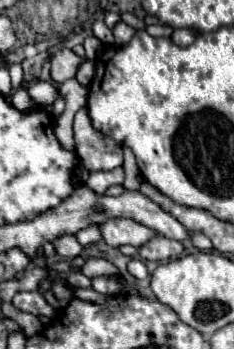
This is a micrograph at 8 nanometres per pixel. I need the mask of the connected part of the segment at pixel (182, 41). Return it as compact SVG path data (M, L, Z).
M174 29L170 35L170 41L174 41L174 45L190 45L196 39L196 33L190 29Z

